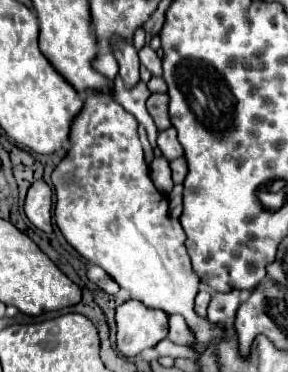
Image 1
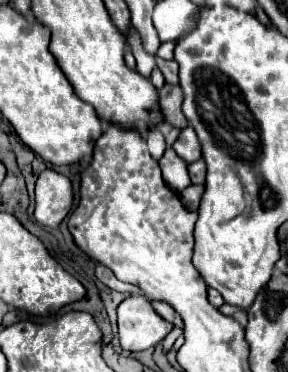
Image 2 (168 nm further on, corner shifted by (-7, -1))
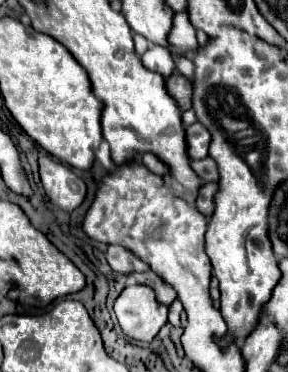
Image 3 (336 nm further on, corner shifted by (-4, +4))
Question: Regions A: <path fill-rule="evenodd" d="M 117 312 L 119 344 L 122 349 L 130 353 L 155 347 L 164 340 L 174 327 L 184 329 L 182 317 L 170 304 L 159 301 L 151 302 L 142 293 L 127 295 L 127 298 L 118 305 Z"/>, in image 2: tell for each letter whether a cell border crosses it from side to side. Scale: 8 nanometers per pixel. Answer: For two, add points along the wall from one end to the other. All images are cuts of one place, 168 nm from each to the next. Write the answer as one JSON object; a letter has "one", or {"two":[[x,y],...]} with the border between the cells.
{"A":{"two":[[151,302],[153,309],[175,326]]}}

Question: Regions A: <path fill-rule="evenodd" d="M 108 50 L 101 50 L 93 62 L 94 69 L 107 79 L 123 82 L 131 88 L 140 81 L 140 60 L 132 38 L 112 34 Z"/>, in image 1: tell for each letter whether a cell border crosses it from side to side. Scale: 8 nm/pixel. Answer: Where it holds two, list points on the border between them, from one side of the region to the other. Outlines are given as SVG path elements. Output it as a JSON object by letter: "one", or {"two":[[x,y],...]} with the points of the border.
{"A":{"two":[[107,50],[114,56],[118,64],[118,78]]}}

